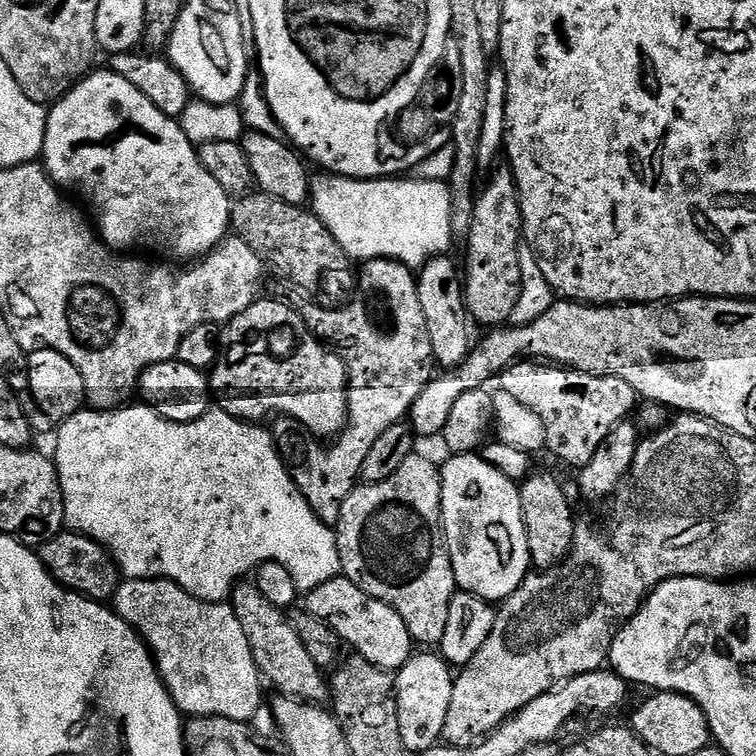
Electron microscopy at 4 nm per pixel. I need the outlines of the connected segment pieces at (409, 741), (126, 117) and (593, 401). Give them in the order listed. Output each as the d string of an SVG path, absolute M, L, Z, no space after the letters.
M435 651L421 652L424 652L421 656L419 653L406 661L403 668L394 676L398 730L402 730L405 749L416 754L423 754L441 743L446 726L446 714L450 711L450 698L454 694L454 672L448 661Z
M93 71L51 105L48 112L42 164L51 176L53 184L69 193L70 191L77 192L92 207L92 212L96 215L94 224L98 229L98 235L101 241L113 250L132 250L128 248L134 247L135 244L148 244L153 240L160 248L168 247L180 259L177 261L192 262L208 255L221 240L229 235L233 201L226 194L226 190L222 190L222 186L218 186L218 182L214 182L214 178L202 166L197 145L192 144L190 138L186 138L186 134L180 128L179 119L162 114L162 110L158 110L158 106L154 106L154 102L150 102L150 98L146 98L146 94L138 90L138 86L130 86L130 82L126 82L126 78L122 78L117 72Z
M517 362L511 364L498 377L499 391L510 394L510 398L518 398L526 410L534 410L538 418L542 418L542 426L546 430L546 448L553 452L564 464L569 464L573 470L584 467L598 450L602 438L614 430L614 426L625 423L632 412L632 407L638 403L636 391L630 382L622 382L622 378L613 376L592 376L589 372L574 372L563 366L549 366L544 362Z

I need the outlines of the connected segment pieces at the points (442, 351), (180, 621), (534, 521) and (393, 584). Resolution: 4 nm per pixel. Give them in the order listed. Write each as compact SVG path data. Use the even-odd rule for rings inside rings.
M445 254L435 256L433 260L427 260L423 268L418 272L418 302L422 302L422 314L426 314L426 331L430 334L430 350L432 351L432 359L437 365L441 364L441 369L451 370L458 367L460 363L468 356L474 347L474 339L472 340L472 332L468 329L470 325L470 317L468 307L464 301L464 282L458 264L451 260L451 255Z
M125 579L116 591L114 610L144 639L170 698L185 717L217 716L243 724L254 718L262 705L262 677L254 662L254 654L250 654L250 642L246 642L246 633L242 631L231 603L208 604L169 580Z
M536 470L519 485L519 490L529 561L535 567L537 564L540 570L560 564L572 550L572 538L577 526L577 521L572 518L572 504L563 486L550 473Z
M414 454L410 458L406 458L406 462L402 462L402 466L398 466L398 470L394 474L390 474L390 478L386 478L386 482L378 482L377 484L361 483L356 487L346 498L346 502L342 502L342 514L334 526L342 575L350 582L354 582L354 586L358 586L370 598L380 600L386 606L393 608L402 618L402 622L406 624L406 630L410 630L413 641L417 645L424 644L420 646L439 646L442 642L442 633L446 630L446 613L450 610L450 598L458 591L454 570L450 562L450 554L444 541L444 523L440 521L441 514L442 486L440 485L440 468L437 465L432 465L426 457Z

